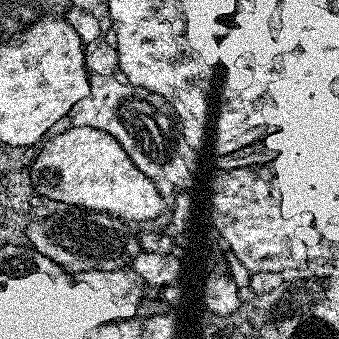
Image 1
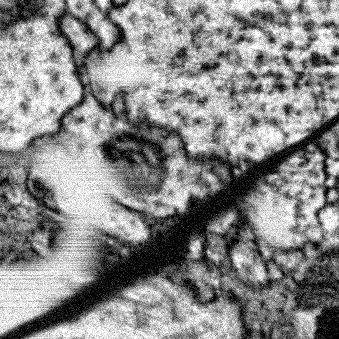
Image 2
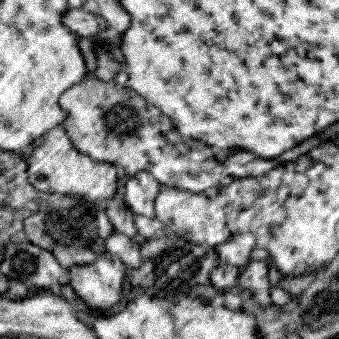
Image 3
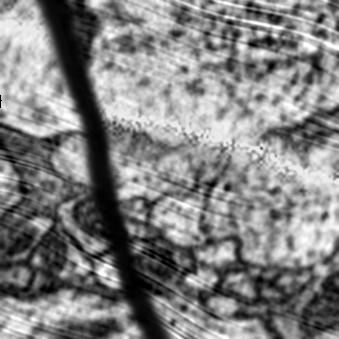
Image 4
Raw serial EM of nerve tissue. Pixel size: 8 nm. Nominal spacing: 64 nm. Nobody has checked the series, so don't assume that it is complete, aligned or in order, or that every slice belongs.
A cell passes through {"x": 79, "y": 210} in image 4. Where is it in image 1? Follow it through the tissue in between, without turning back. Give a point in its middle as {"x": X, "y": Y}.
{"x": 84, "y": 242}

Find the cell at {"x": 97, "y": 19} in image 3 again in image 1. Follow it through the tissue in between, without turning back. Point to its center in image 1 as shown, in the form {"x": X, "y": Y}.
{"x": 88, "y": 28}

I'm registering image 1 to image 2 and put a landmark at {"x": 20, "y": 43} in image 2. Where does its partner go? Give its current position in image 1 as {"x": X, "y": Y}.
{"x": 37, "y": 46}

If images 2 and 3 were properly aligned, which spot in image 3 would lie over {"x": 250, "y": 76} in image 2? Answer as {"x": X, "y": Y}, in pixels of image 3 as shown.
{"x": 238, "y": 65}

